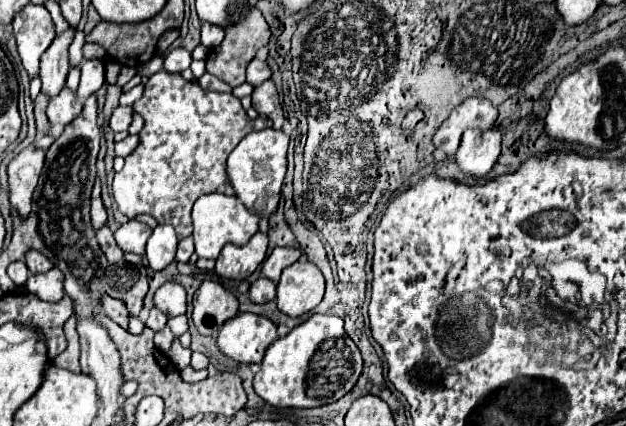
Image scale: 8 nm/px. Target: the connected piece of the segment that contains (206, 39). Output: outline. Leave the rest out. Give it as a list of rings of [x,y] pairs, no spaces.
[[[202,22],[200,30],[200,43],[207,49],[218,47],[225,36],[225,30],[216,25]]]

